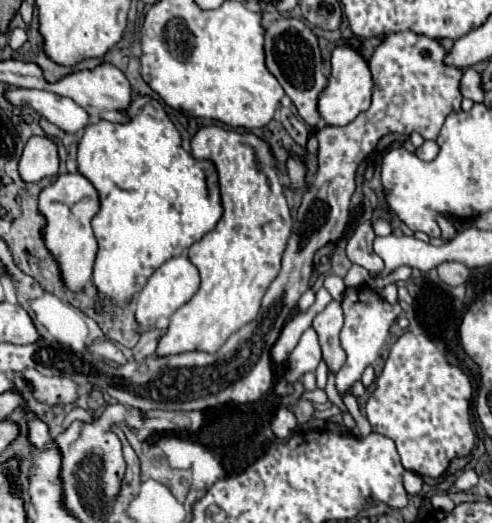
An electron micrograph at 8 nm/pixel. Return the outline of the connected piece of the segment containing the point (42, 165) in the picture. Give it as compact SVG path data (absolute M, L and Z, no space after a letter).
M32 136L20 158L20 176L24 182L38 182L58 174L58 146L48 136Z

